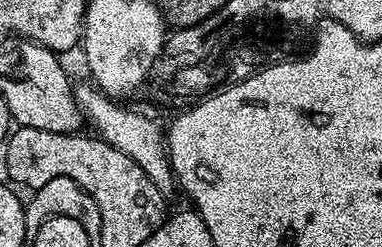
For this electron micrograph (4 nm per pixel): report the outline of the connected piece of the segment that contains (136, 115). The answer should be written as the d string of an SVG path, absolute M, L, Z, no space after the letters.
M89 82L86 83L82 83L82 84L78 83L77 86L75 86L74 99L76 100L76 102L78 102L78 108L82 110L85 122L89 124L89 126L91 123L91 125L95 127L95 129L93 128L93 130L96 132L97 138L104 140L104 142L106 142L107 145L109 145L109 147L115 147L116 149L120 149L120 153L128 153L128 157L132 157L132 161L136 161L136 165L140 165L140 169L144 169L144 173L148 173L148 177L151 179L151 181L154 182L154 184L156 185L156 189L160 189L160 193L162 195L167 197L173 196L172 195L173 191L176 191L176 180L174 177L174 170L170 168L170 156L166 150L166 140L164 138L163 124L161 127L161 125L158 124L156 120L149 119L148 116L141 115L141 113L138 111L129 111L128 108L122 107L126 105L119 105L117 102L115 102L115 100L111 99L109 95L102 94L101 91L99 91L96 87L92 86Z

